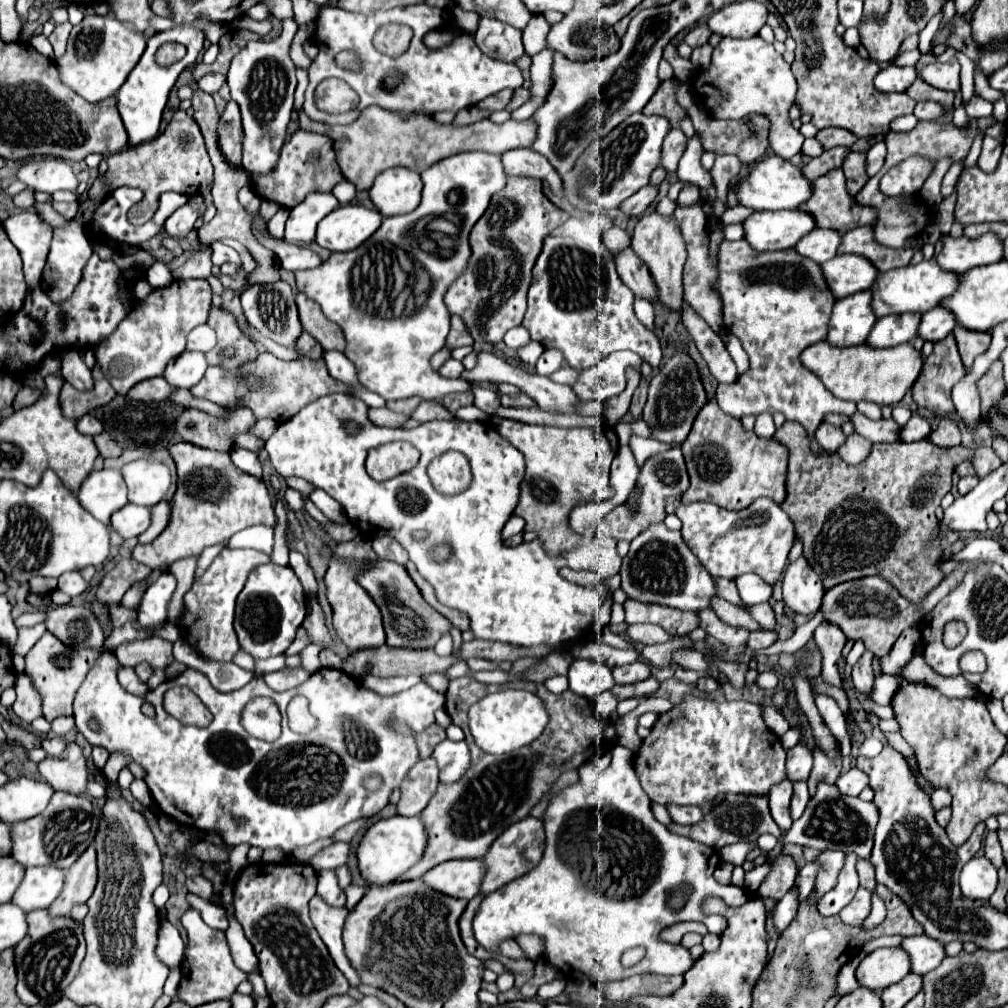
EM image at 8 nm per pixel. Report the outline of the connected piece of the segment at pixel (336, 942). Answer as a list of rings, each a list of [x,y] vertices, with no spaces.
[[[314,896],[310,900],[310,918],[314,922],[314,928],[318,930],[320,938],[328,946],[328,952],[336,962],[336,966],[340,968],[340,972],[348,978],[350,986],[358,986],[360,978],[356,976],[356,970],[350,966],[342,944],[342,928],[344,928],[346,916],[348,916],[346,908],[332,908],[324,904],[320,896]]]

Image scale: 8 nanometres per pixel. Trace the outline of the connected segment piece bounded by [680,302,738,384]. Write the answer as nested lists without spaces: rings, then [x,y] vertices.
[[[682,302],[680,316],[682,316],[682,324],[690,332],[696,348],[700,350],[702,358],[706,360],[710,374],[718,382],[728,382],[728,384],[736,382],[736,378],[738,378],[736,364],[732,362],[720,336],[704,322],[704,318],[700,318],[698,312],[692,310],[692,306],[688,302]]]

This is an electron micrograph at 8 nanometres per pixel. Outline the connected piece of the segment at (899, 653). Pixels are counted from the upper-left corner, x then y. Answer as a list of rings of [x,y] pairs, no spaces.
[[[916,626],[904,630],[900,634],[900,638],[896,640],[896,644],[892,646],[892,650],[884,658],[880,658],[882,672],[900,676],[902,668],[912,660],[912,654],[914,654],[914,648],[918,642],[920,642],[920,632]]]

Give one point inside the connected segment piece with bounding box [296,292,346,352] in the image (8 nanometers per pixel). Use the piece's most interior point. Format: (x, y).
(313, 321)

